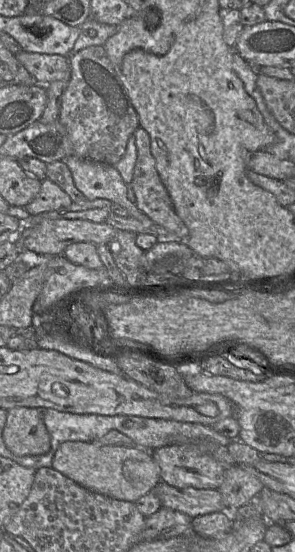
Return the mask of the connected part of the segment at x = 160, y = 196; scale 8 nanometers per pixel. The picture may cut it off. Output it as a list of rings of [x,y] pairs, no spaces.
[[[138,127],[138,129],[134,132],[134,136],[137,148],[137,159],[131,186],[136,198],[135,205],[154,223],[173,232],[181,240],[186,240],[189,236],[189,230],[182,219],[175,212],[170,196],[159,177],[156,169],[156,161],[151,154],[150,136],[148,132],[141,127]]]

